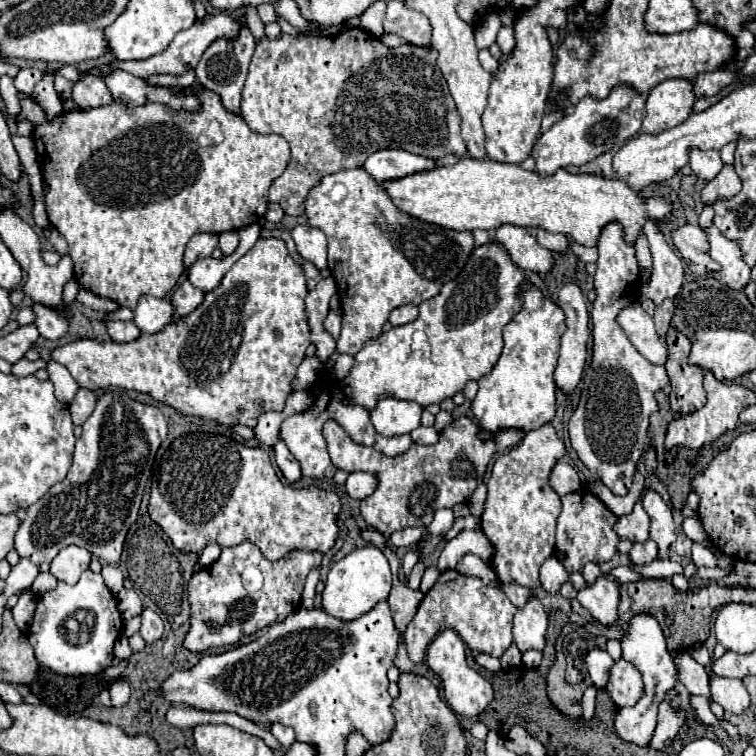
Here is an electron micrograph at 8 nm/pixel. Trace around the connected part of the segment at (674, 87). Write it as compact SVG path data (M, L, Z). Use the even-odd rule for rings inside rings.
M667 79L653 87L647 97L647 117L643 119L643 133L661 133L683 123L695 105L693 81Z

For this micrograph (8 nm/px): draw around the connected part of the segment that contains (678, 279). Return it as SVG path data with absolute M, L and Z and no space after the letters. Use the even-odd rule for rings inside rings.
M653 221L645 223L645 235L653 253L653 271L647 285L641 289L641 297L653 299L655 305L661 305L665 299L673 299L683 285L683 259L667 245L659 227Z

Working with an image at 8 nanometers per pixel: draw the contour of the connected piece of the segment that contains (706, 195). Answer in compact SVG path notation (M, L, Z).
M725 165L723 171L709 181L703 191L701 191L701 203L703 205L713 205L721 199L731 199L733 195L737 195L741 191L741 179L735 173L735 169L731 165Z

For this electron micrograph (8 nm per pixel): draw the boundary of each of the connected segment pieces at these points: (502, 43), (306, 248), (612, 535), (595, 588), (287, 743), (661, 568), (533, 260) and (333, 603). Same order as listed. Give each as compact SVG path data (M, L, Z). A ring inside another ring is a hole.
M501 27L499 35L497 35L497 45L499 45L503 55L511 53L511 49L515 47L515 39L513 39L513 29L511 27Z
M299 225L291 231L291 235L293 235L297 251L303 259L311 261L317 269L327 267L327 239L321 229L315 229L309 225L305 225L305 227Z
M579 489L575 493L569 493L561 497L563 501L563 511L557 517L557 549L565 551L565 559L561 561L565 569L571 571L581 571L581 567L587 561L593 563L605 563L615 555L615 545L619 541L617 533L613 531L613 525L617 521L617 515L613 515L603 501L599 501L593 493ZM581 493L581 495L575 495Z
M597 577L595 583L579 589L575 597L597 621L611 625L617 619L617 603L619 591L617 583L607 577Z
M273 723L273 725L271 725L271 733L275 735L275 739L277 739L285 749L289 749L289 747L293 745L293 741L295 741L293 729L291 729L291 727L285 727L285 725L281 725L281 723Z
M651 561L649 565L637 565L637 563L629 563L629 567L643 575L643 577L665 577L665 579L671 579L675 573L683 573L683 567L675 561Z
M501 225L495 231L495 239L505 245L513 263L521 269L529 269L533 273L545 275L553 269L553 253L541 247L523 227Z
M365 545L351 551L331 567L323 589L323 609L333 617L351 621L371 611L379 601L387 599L389 591L391 591L391 571L385 555L375 545Z

